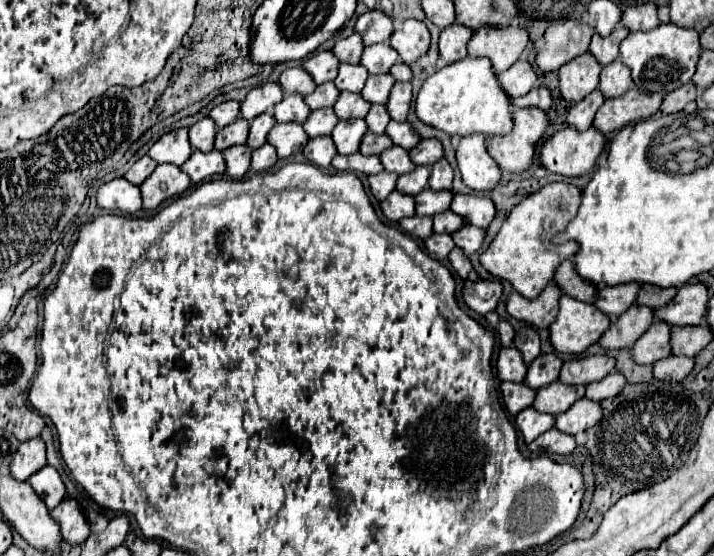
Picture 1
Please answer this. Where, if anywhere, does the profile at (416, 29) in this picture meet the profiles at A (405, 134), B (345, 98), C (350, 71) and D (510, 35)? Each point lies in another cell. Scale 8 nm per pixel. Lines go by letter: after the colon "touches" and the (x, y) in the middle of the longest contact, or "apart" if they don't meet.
A: apart
B: apart
C: apart
D: apart

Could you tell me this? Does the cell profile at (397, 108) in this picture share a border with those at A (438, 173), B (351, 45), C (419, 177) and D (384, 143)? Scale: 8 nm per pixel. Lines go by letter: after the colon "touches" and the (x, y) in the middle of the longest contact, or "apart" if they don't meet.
A: apart
B: apart
C: apart
D: apart

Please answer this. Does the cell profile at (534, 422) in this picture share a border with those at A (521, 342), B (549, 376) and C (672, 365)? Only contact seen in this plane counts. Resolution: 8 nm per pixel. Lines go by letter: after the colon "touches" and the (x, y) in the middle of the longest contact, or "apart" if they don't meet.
A: apart
B: apart
C: apart

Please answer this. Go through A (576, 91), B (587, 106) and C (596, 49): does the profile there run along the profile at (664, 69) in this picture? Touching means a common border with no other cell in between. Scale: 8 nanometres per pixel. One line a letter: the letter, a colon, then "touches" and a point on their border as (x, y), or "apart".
A: apart
B: apart
C: touches (618, 45)

